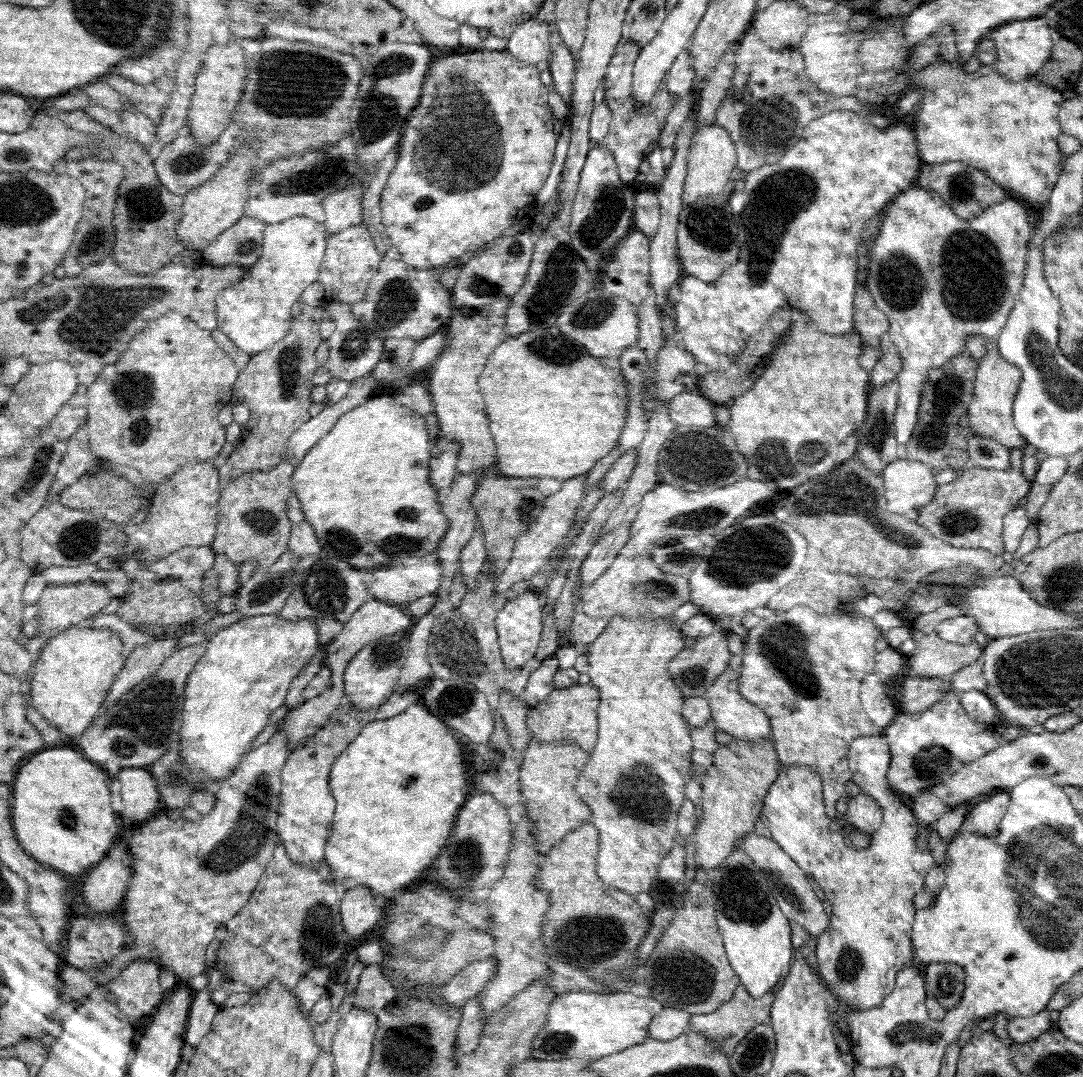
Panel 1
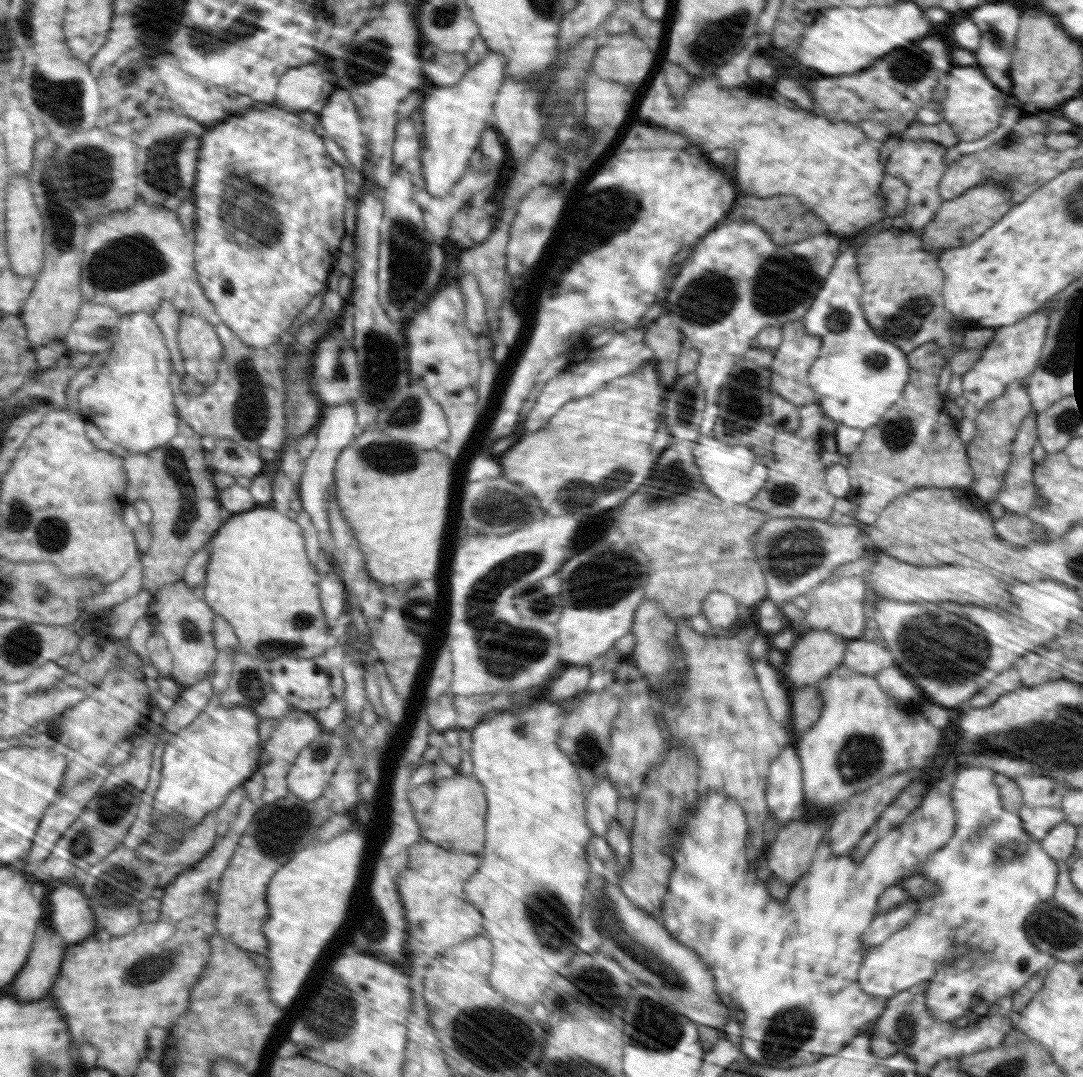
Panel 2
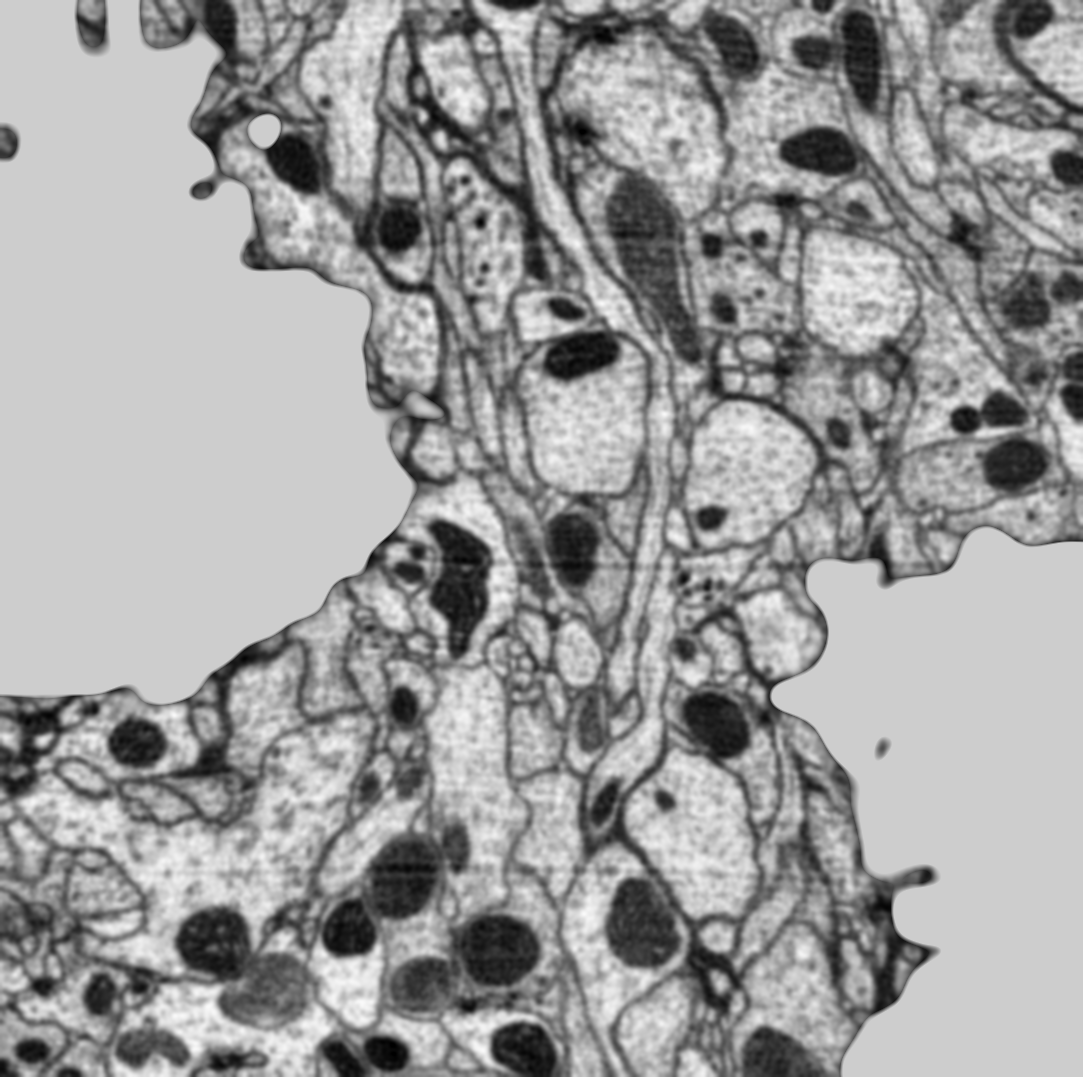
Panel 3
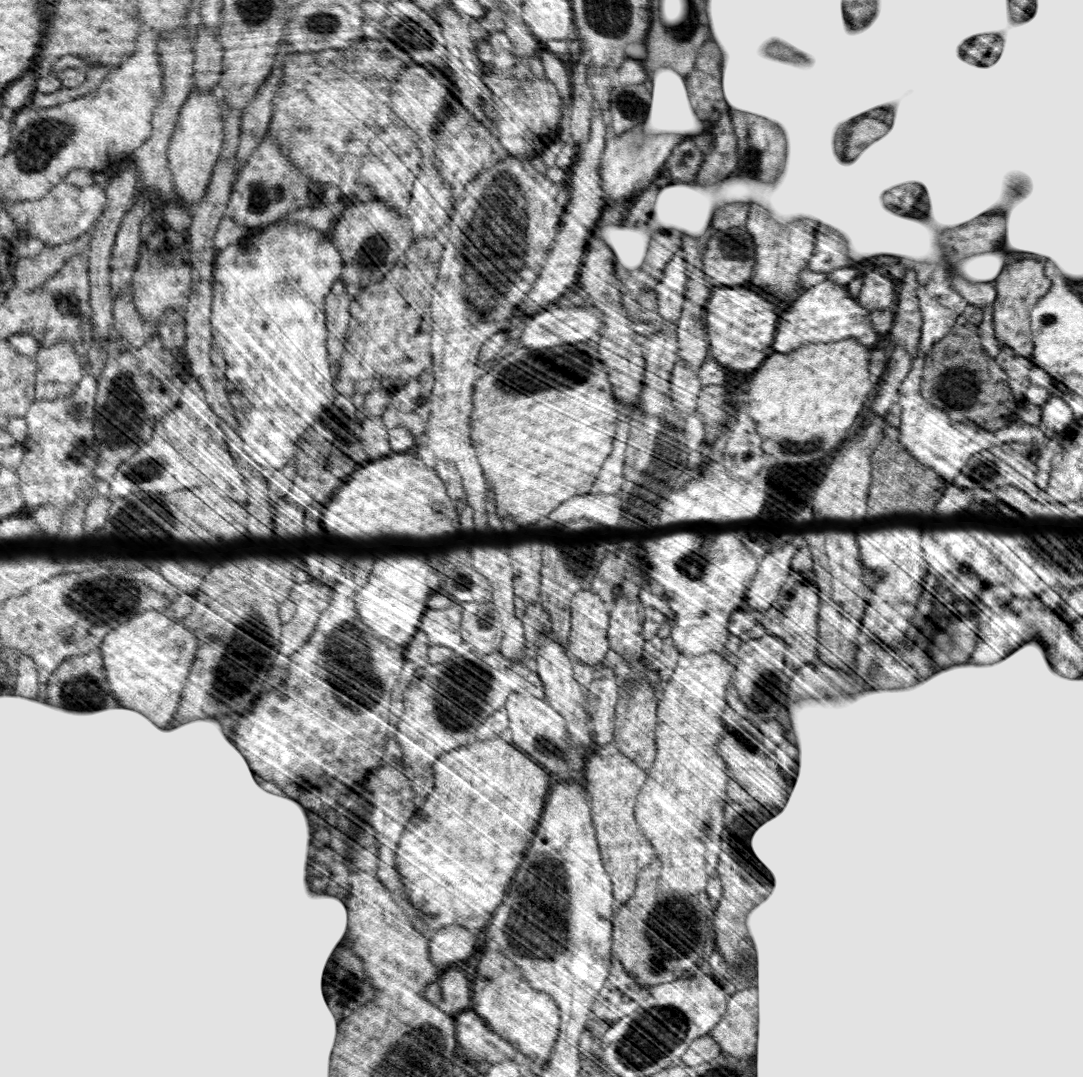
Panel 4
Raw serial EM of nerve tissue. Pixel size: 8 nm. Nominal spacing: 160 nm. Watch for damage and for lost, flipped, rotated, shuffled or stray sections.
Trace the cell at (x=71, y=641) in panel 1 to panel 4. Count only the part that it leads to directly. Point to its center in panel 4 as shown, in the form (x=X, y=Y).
(x=146, y=660)

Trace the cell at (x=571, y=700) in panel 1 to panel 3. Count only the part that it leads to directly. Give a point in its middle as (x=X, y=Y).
(x=534, y=741)

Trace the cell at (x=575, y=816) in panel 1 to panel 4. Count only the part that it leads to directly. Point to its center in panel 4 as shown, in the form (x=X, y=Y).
(x=611, y=782)

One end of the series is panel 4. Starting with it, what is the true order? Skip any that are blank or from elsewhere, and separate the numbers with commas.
4, 3, 2, 1

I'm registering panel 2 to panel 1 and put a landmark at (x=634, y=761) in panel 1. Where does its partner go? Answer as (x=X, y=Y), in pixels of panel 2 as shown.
(x=539, y=855)

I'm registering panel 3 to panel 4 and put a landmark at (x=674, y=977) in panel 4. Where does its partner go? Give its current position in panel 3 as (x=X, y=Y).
(x=500, y=999)

